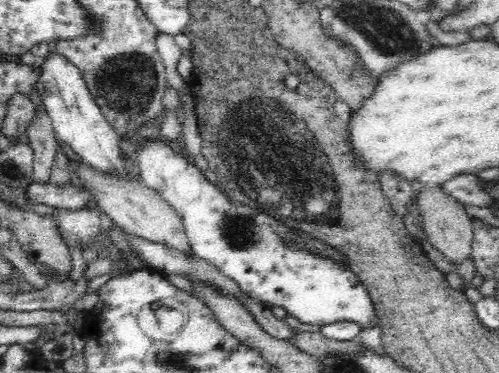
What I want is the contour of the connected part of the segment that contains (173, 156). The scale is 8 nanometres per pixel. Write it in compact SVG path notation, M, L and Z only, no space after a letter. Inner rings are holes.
M161 139L143 140L137 143L140 151L135 161L140 169L141 182L155 189L181 217L193 255L218 268L226 277L233 279L241 292L254 301L283 307L288 315L312 325L330 325L336 321L354 321L361 329L378 326L374 303L366 286L358 276L340 262L326 258L306 248L290 248L294 241L294 230L272 219L268 214L257 212L246 204L230 201L230 198L212 184L195 164L183 156L176 147Z

